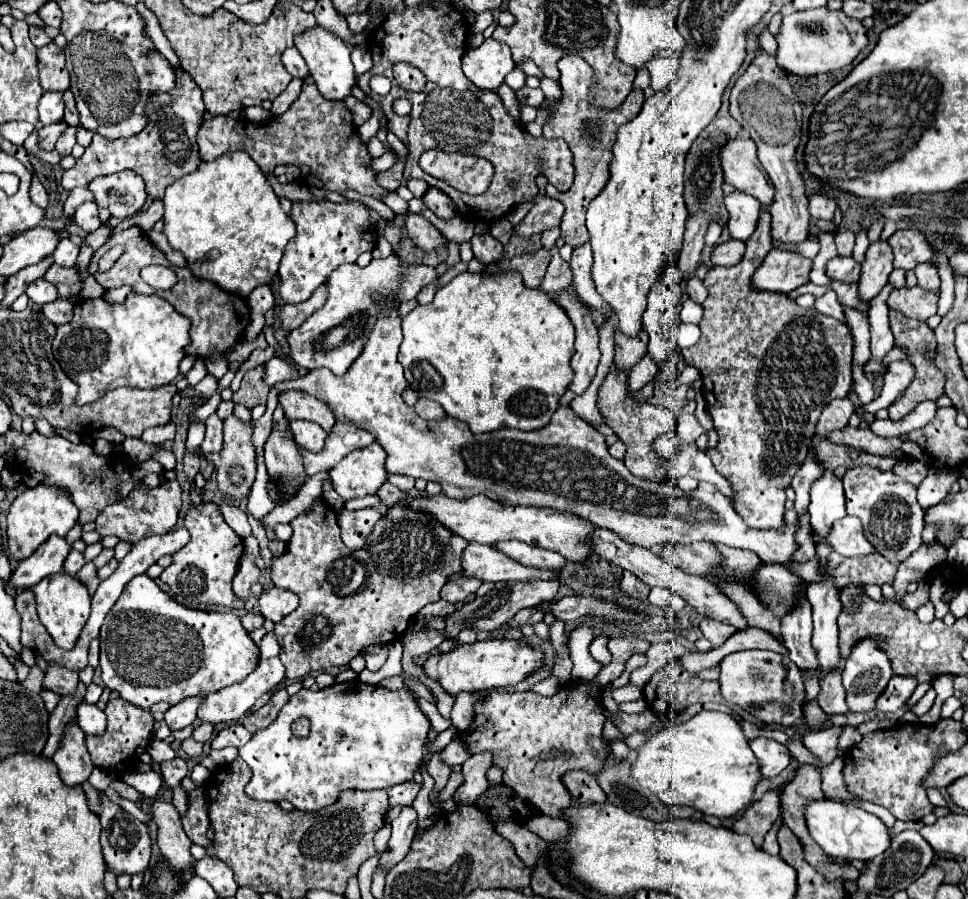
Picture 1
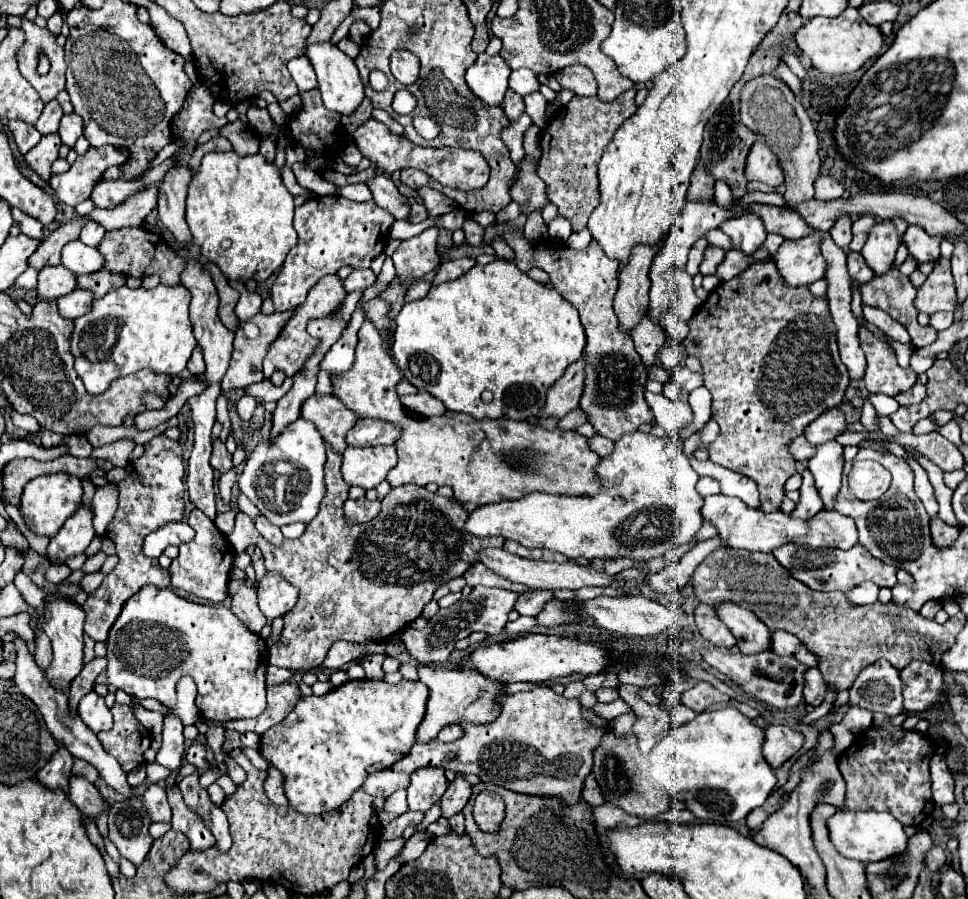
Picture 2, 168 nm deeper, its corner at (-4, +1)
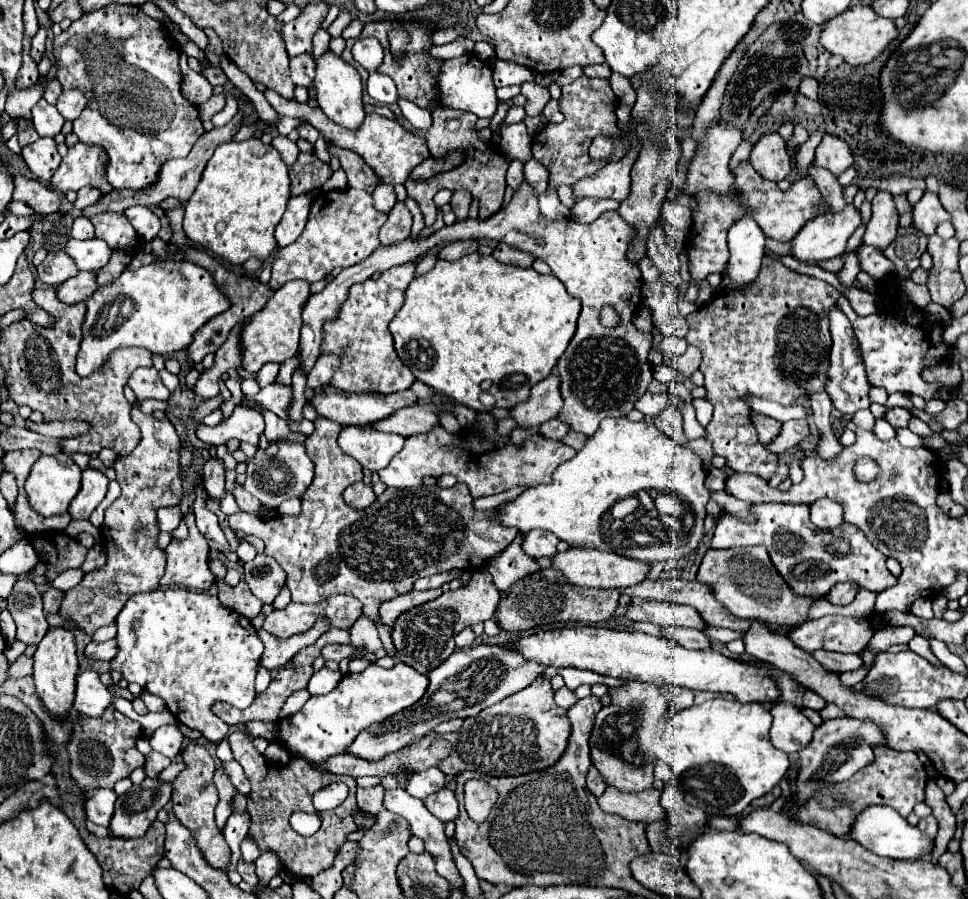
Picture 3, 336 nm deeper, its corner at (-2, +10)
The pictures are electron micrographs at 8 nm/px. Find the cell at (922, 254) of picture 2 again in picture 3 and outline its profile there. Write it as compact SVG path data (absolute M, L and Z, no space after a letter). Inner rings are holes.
M924 191L924 197L914 205L912 217L914 217L914 221L912 221L914 229L918 229L920 233L924 233L926 237L934 235L938 223L950 219L950 215L946 213L946 209L938 201L938 195L930 193L930 191Z

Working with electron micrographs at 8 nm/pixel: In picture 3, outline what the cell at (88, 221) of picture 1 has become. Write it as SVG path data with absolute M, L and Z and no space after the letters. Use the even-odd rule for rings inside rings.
M76 217L74 219L74 225L70 229L70 237L76 237L76 239L92 239L94 237L94 225L90 223L90 219L86 217Z

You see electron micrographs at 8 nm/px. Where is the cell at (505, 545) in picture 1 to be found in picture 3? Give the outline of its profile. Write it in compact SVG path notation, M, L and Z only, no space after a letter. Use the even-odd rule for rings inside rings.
M542 531L524 533L524 541L522 541L524 553L534 559L552 557L556 553L556 545L558 545L558 537L554 537L552 533L542 533Z

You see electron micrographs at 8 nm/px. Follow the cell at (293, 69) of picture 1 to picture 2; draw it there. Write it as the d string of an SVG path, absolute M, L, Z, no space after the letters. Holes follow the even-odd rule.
M298 56L298 58L290 60L288 62L288 70L290 70L290 76L294 78L294 82L296 82L300 92L316 88L316 74L314 74L312 64L308 62L306 56Z

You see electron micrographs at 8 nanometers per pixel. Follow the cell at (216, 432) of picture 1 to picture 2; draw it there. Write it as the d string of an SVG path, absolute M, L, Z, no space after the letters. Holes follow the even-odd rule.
M220 440L214 442L210 466L212 466L212 470L216 472L216 476L220 476L220 474L224 474L224 472L228 472L228 470L232 468L232 456L228 454L226 446L224 446Z

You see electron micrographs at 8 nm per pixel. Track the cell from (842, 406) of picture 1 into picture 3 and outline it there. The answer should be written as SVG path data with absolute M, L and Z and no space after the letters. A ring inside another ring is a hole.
M802 419L802 421L786 421L782 425L782 433L768 445L768 449L772 453L782 453L786 449L798 447L798 443L804 441L808 435L810 435L810 431L808 431L806 419Z

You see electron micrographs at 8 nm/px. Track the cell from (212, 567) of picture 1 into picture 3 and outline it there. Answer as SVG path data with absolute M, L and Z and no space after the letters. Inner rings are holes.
M186 513L190 535L186 539L172 539L166 547L166 575L160 585L182 585L188 589L208 591L214 585L214 573L208 567L208 539L196 527L194 513Z

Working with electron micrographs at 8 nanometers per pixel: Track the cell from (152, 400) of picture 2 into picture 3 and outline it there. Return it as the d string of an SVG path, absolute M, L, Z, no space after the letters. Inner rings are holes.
M154 367L136 369L127 384L136 397L132 405L132 421L140 425L142 441L130 455L120 457L114 463L122 493L106 509L106 519L102 523L102 545L108 553L108 561L100 571L86 573L74 589L66 591L60 609L60 613L74 619L86 635L92 635L104 625L112 625L132 593L146 593L160 587L160 579L166 571L166 557L164 551L156 547L156 511L160 507L178 505L182 499L180 437L170 421L158 421L156 417L148 417L140 411L143 400L167 401L171 393L164 387Z

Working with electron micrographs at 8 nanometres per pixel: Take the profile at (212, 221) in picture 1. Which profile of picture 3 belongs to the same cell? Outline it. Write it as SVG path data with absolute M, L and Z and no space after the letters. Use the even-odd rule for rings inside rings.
M256 137L250 141L240 141L240 143L238 141L222 143L216 147L214 155L210 157L196 191L186 201L184 233L188 235L192 243L202 245L204 249L230 261L232 265L242 265L250 257L264 261L278 247L274 229L286 211L288 199L290 199L288 167L282 163L280 153L272 145L264 145Z

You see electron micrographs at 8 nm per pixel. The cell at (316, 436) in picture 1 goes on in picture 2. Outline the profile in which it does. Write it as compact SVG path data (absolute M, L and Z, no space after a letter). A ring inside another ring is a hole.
M298 418L288 424L278 436L260 442L248 456L240 474L240 492L246 494L272 524L284 526L290 522L310 522L318 514L320 500L324 498L324 464L326 448L320 432L312 422ZM286 460L300 470L270 470L270 462Z

